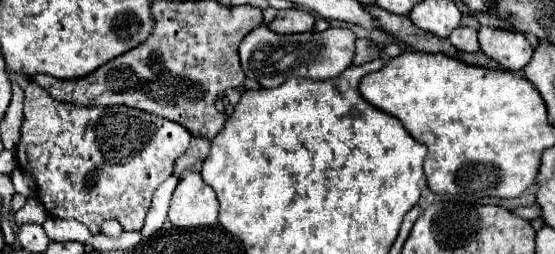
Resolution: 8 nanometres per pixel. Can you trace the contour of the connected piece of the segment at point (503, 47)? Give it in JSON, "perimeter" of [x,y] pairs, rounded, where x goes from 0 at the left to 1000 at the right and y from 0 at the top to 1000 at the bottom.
{"perimeter":[[[867,102],[863,173],[867,205],[895,236],[895,252],[903,252],[903,268],[910,276],[939,283],[946,252],[960,228],[960,189],[939,126]]]}

